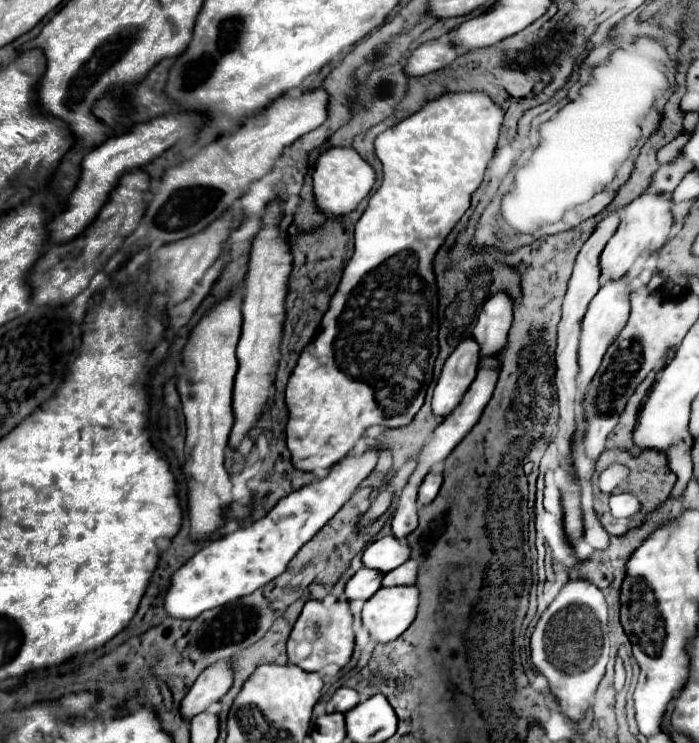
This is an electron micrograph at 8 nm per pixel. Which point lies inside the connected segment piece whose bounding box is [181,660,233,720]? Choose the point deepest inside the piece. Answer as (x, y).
(215, 681)

